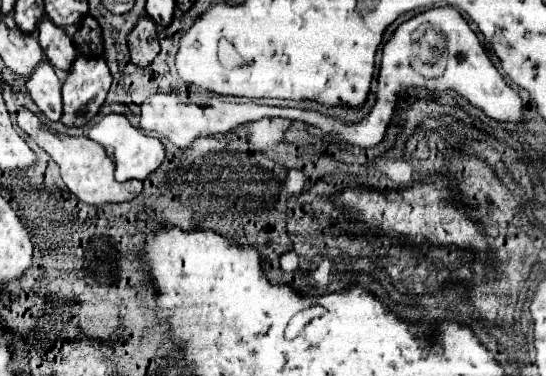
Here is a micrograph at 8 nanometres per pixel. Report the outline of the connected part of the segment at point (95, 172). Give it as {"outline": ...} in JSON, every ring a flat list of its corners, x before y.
{"outline":[[20,108,18,110,18,126,42,148,46,150,52,160,60,166,60,176,64,180,64,184,68,186,68,190,72,194,76,194,82,202,86,204,106,204,106,202,126,202,130,198,134,198,140,190,142,190,142,182,140,180,126,180,126,182,116,182,114,180,114,162,110,162,110,158,106,156,106,152,102,150,102,146,98,146,96,142,90,142,90,138,86,136,68,136,68,134,58,134,58,132,50,132,40,118,30,112,28,108]]}

